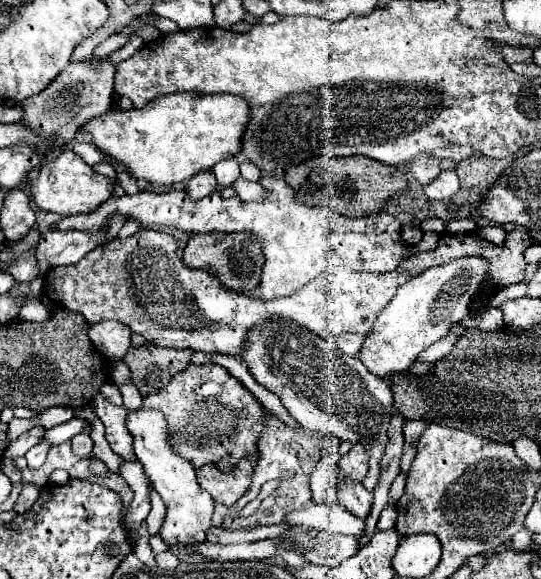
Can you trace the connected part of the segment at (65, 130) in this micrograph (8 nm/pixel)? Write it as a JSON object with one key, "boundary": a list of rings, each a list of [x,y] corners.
{"boundary":[[[110,58],[102,60],[72,60],[64,72],[60,72],[42,94],[34,94],[34,98],[26,98],[16,102],[16,108],[24,112],[20,122],[26,126],[34,126],[40,134],[58,134],[58,148],[62,148],[74,134],[92,118],[104,116],[114,102],[114,74],[116,66]]]}

